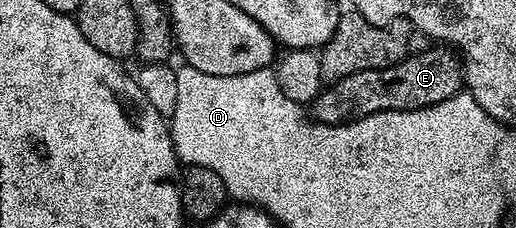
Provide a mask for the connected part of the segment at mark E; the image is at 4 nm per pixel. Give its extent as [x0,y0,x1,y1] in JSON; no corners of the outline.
[313,46,463,125]

